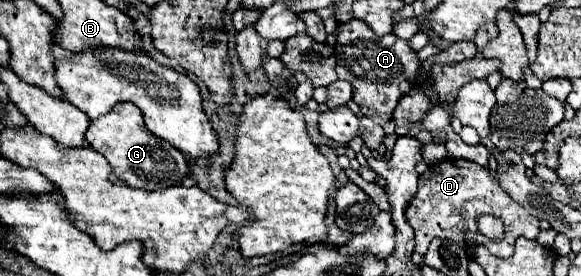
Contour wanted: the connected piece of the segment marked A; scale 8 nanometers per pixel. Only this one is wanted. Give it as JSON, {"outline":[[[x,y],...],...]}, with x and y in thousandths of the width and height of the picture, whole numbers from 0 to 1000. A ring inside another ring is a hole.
{"outline":[[[606,69],[582,98],[578,149],[578,264],[582,286],[599,286],[609,315],[609,366],[620,380],[623,417],[651,453],[671,438],[678,388],[702,337],[723,279],[723,214],[702,149],[685,134],[647,134],[627,76]]]}

